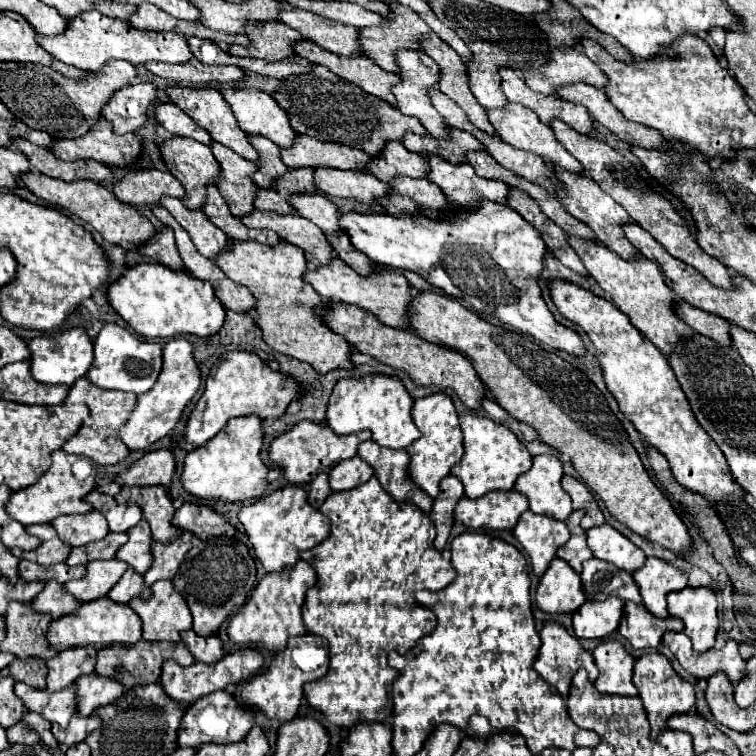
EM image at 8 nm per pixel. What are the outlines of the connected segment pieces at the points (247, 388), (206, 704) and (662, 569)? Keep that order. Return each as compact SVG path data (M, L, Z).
M233 352L227 358L221 358L209 372L205 380L205 390L203 396L197 400L195 408L189 414L187 426L185 426L185 440L193 444L195 448L205 446L223 426L229 418L233 416L259 416L261 420L267 418L279 418L285 408L291 404L291 400L297 394L297 384L283 376L281 372L277 374L275 370L267 368L261 358L253 352Z
M221 690L215 694L209 694L207 698L201 698L195 706L187 708L183 720L181 720L181 728L177 734L177 744L179 748L199 748L205 742L239 742L247 736L247 732L253 728L253 716L249 712L243 710L241 704L237 704L237 700Z
M647 558L645 564L633 572L633 580L641 590L643 604L657 618L669 616L665 596L673 590L683 590L687 586L687 574L659 558Z

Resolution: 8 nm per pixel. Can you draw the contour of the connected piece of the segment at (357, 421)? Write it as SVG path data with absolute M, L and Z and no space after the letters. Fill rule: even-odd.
M361 376L361 378L341 378L331 392L327 406L327 426L335 434L355 434L371 430L371 440L383 448L407 448L413 440L421 436L411 420L413 398L395 376Z

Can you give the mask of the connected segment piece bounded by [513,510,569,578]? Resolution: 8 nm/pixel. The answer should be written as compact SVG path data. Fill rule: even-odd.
M531 510L521 514L513 534L529 554L533 572L539 578L545 574L549 562L555 558L557 548L569 540L569 530L565 522L533 514Z

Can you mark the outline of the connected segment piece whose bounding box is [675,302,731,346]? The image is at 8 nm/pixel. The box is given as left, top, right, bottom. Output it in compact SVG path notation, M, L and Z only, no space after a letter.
M679 302L677 308L677 314L681 320L685 320L695 332L719 342L721 346L729 346L731 344L731 336L729 336L729 328L731 324L721 318L721 316L715 316L715 314L709 314L701 308L695 308L687 302Z

